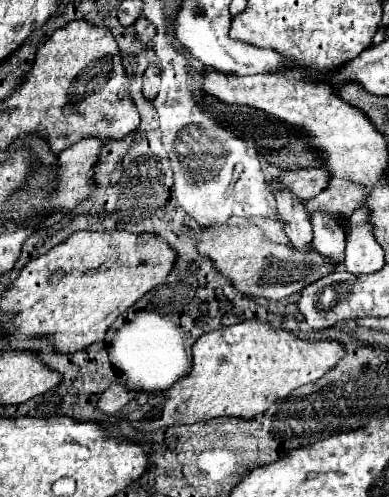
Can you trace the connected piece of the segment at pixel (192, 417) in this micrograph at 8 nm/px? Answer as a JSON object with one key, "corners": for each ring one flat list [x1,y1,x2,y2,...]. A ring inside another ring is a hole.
{"corners":[[243,321,199,337,193,345,193,367,189,375,169,389,161,393,141,393,113,383,101,393,97,409,109,417,131,421,135,431,141,433,153,433,169,425,193,425,213,417,253,419,297,387,317,381,331,371,343,355,343,345,337,341,309,343,289,331,273,329,265,321]]}

